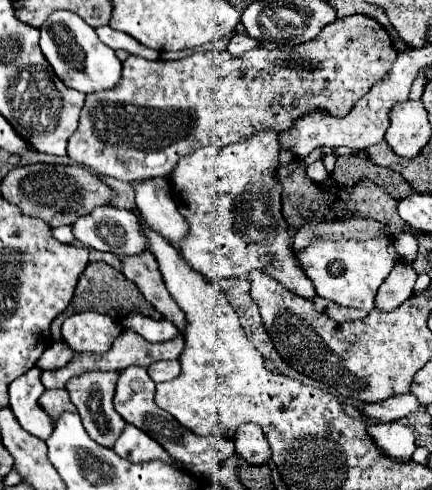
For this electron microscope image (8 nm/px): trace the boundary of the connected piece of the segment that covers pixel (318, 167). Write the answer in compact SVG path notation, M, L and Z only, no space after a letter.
M315 161L315 163L311 163L311 165L307 167L307 177L313 179L313 181L317 181L317 183L323 183L323 181L329 177L329 173L327 173L323 161Z

